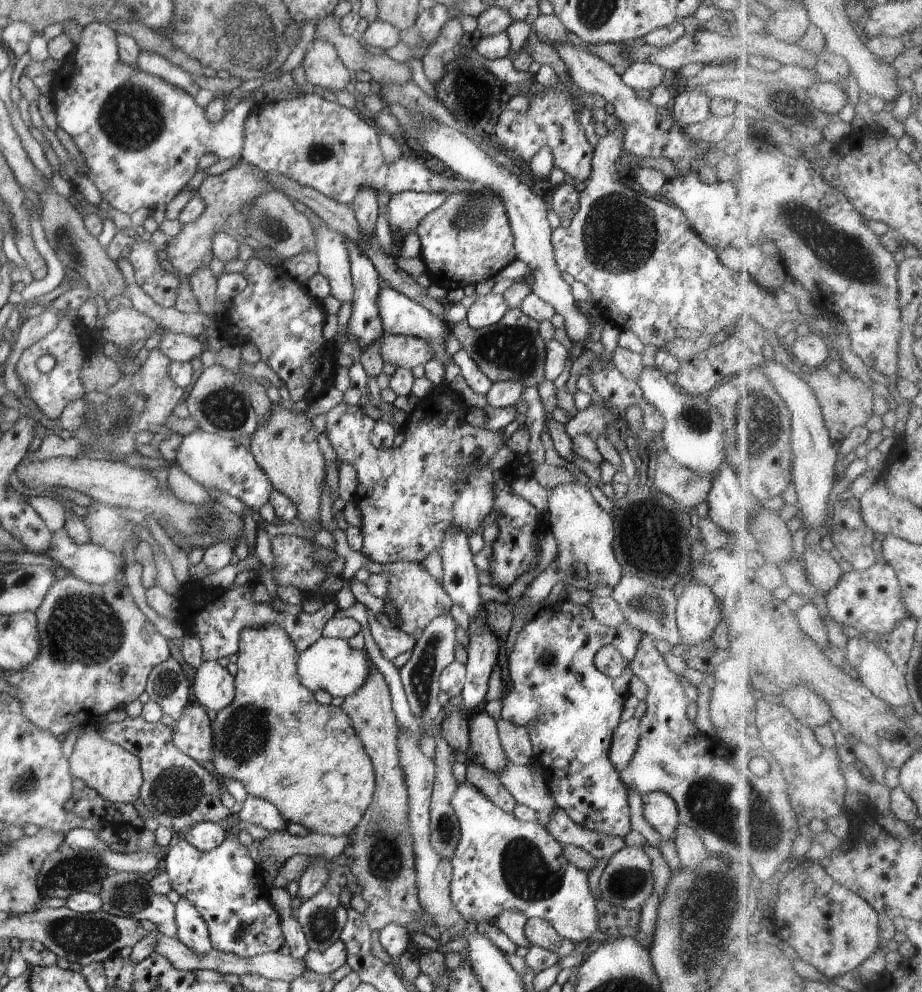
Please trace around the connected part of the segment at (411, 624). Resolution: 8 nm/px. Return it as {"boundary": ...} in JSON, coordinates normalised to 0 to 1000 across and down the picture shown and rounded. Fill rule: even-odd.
{"boundary":[[[453,567],[419,568],[414,570],[412,580],[421,585],[421,597],[416,605],[430,611],[432,627],[434,627],[430,631],[451,645],[456,643],[464,629],[467,629],[475,621],[486,619],[491,611],[484,595]]]}

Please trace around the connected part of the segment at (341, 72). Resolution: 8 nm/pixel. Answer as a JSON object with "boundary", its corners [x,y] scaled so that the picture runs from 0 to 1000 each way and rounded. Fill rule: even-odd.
{"boundary":[[[342,40],[326,64],[334,84],[352,90],[371,92],[381,83],[380,71],[373,68],[364,50],[356,42]]]}

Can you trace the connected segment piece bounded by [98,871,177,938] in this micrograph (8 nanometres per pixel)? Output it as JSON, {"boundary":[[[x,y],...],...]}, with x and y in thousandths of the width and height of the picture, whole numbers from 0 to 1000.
{"boundary":[[[139,878],[119,879],[108,889],[107,905],[111,907],[111,916],[115,920],[128,924],[140,924],[144,927],[161,927],[169,933],[170,938],[180,945],[190,946],[192,934],[190,929],[190,911],[182,907],[180,902],[168,901],[163,895],[161,887],[154,880]]]}

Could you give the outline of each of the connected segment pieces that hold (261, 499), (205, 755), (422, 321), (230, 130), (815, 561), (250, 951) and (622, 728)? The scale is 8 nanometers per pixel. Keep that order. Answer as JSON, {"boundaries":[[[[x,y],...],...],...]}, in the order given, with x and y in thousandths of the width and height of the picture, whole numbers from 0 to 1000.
{"boundaries":[[[[218,432],[210,433],[197,442],[197,446],[193,450],[191,467],[223,495],[235,494],[241,498],[247,498],[247,500],[260,504],[272,514],[281,515],[289,506],[292,506],[297,494],[271,454],[267,454],[254,443],[245,443]]],[[[213,708],[202,710],[197,721],[190,727],[185,734],[187,747],[188,750],[191,750],[191,754],[217,771],[228,771],[230,764],[232,764],[232,740],[230,740],[230,726],[228,726],[225,716]]],[[[414,290],[410,300],[408,300],[408,304],[410,304],[410,317],[412,317],[412,323],[414,323],[418,338],[440,338],[458,341],[471,351],[469,353],[471,355],[469,362],[475,363],[479,369],[492,367],[490,359],[486,361],[484,358],[484,344],[486,342],[485,337],[489,335],[488,329],[477,319],[469,317],[458,306],[453,306],[453,304],[449,304],[443,298],[438,298],[438,296],[434,296],[434,294],[423,290]]],[[[98,22],[98,24],[93,24],[87,33],[87,42],[85,46],[82,46],[79,54],[69,61],[69,66],[59,75],[57,89],[53,97],[61,111],[63,128],[76,136],[80,145],[85,147],[85,151],[87,151],[89,157],[91,157],[91,163],[93,163],[93,167],[95,167],[95,171],[98,171],[94,176],[95,180],[102,184],[102,188],[108,193],[111,201],[121,210],[132,215],[143,217],[152,210],[164,212],[171,206],[184,206],[184,204],[191,200],[191,196],[197,194],[204,183],[206,183],[214,174],[214,167],[219,157],[231,154],[239,160],[262,159],[266,145],[265,121],[269,115],[273,114],[277,103],[274,100],[256,103],[254,109],[245,113],[245,117],[243,117],[241,122],[234,125],[226,123],[226,119],[222,117],[222,111],[211,103],[208,97],[204,97],[202,93],[197,93],[195,89],[191,89],[189,85],[184,85],[184,83],[181,83],[178,79],[174,79],[174,77],[158,75],[158,73],[154,73],[154,71],[151,71],[148,67],[134,65],[128,55],[128,40],[126,40],[126,36],[128,36],[128,34],[119,28],[119,24],[111,24],[111,22]]],[[[888,546],[874,550],[872,566],[876,583],[895,599],[905,595],[916,579],[902,556],[898,556]]],[[[249,834],[239,853],[218,859],[195,844],[187,855],[180,856],[178,877],[187,896],[207,910],[223,929],[229,955],[260,966],[300,960],[309,953],[303,920],[292,907],[292,896],[284,885],[284,876],[271,863]]],[[[683,724],[679,728],[672,728],[666,739],[659,756],[661,768],[671,777],[685,765],[694,745],[692,724]]]]}

